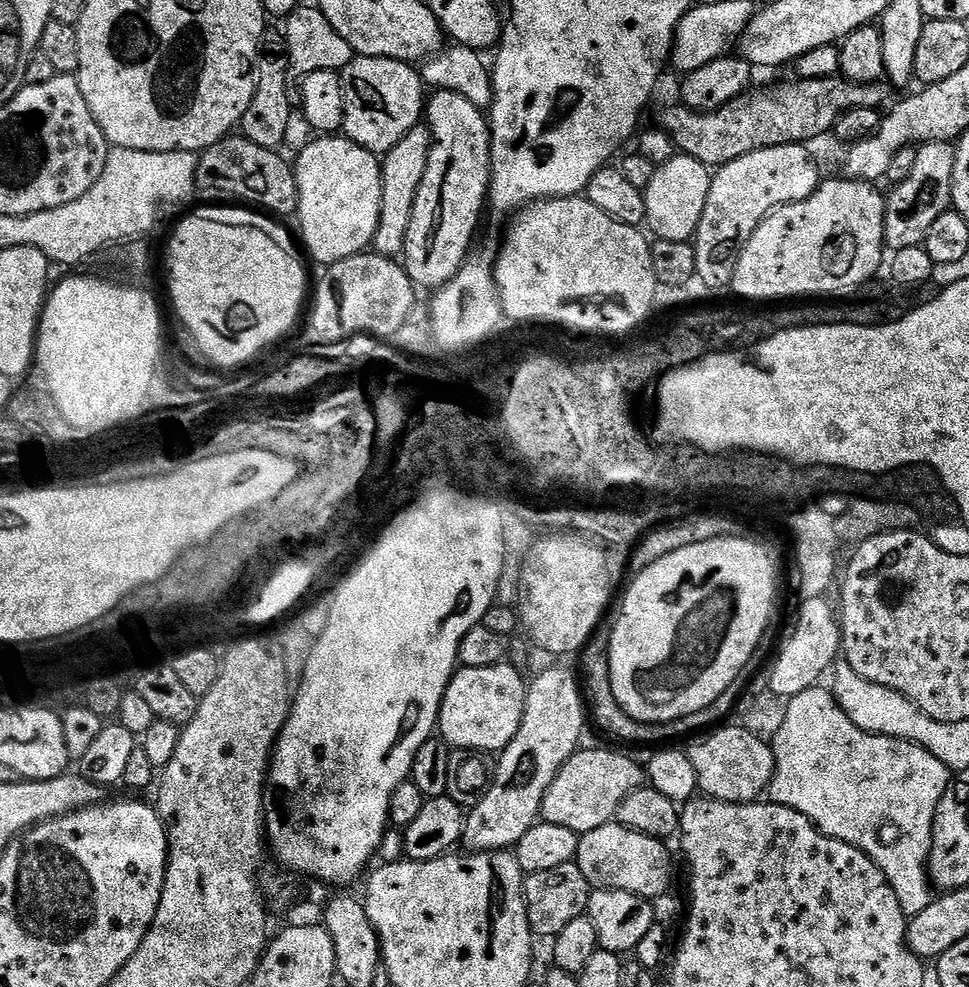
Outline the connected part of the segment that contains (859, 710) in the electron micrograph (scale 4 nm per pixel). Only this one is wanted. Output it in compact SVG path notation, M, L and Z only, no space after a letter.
M840 668L840 680L836 680L836 692L840 692L840 706L856 726L864 732L906 738L918 744L931 743L932 721L908 696L885 688L882 684L860 682L856 688L858 673L855 668Z

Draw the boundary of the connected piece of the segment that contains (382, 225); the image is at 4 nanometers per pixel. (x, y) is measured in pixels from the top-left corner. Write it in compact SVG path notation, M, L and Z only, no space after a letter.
M419 124L383 155L379 174L381 192L377 200L375 228L372 230L372 236L368 238L369 246L382 246L379 244L402 246L404 244L412 218L414 200L421 182L418 173L423 170L431 145L431 131L425 125Z

